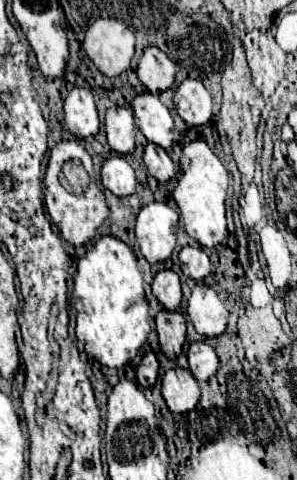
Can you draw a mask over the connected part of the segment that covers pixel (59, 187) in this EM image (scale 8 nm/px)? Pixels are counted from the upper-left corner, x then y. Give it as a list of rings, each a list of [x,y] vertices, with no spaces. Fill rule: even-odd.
[[[62,139],[50,149],[48,169],[44,175],[44,203],[52,223],[72,245],[88,243],[108,217],[108,205],[102,191],[98,189],[92,169],[92,157],[76,139]]]

